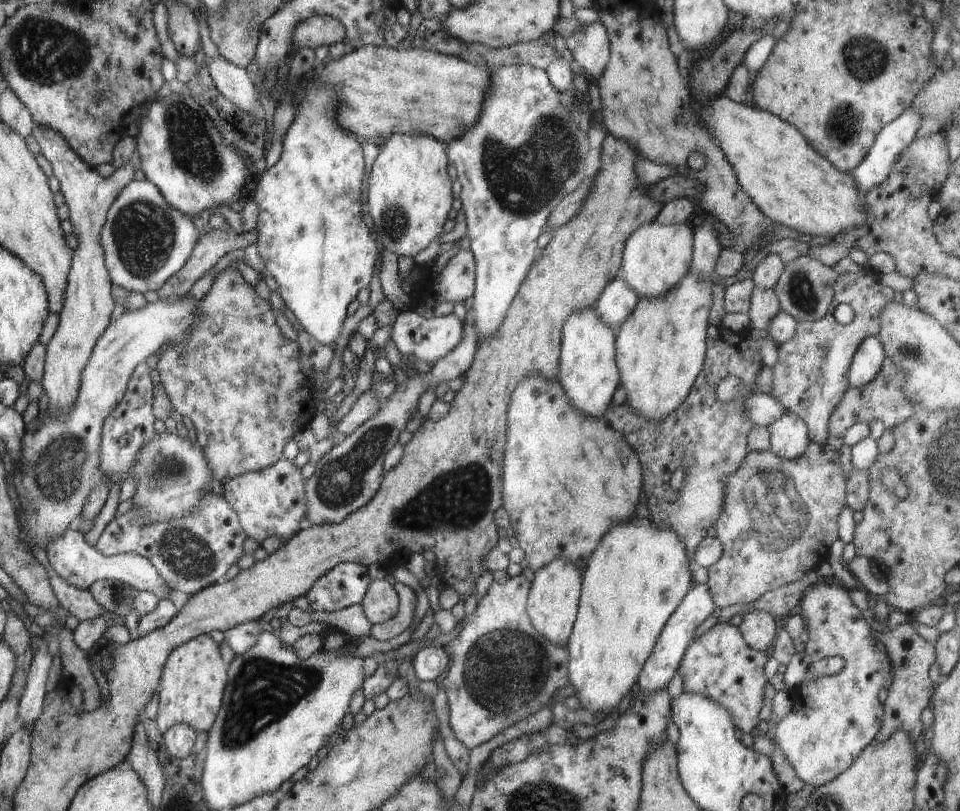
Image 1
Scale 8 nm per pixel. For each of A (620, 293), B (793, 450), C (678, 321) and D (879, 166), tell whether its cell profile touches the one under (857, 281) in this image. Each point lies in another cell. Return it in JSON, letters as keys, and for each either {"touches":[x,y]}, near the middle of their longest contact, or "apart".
{"A":"apart","B":{"touches":[802,420]},"C":"apart","D":"apart"}

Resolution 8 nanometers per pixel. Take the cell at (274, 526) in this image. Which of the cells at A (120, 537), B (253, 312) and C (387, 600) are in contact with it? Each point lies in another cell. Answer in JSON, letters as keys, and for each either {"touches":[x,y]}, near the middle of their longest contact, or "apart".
{"A":{"touches":[231,505]},"B":{"touches":[249,471]},"C":"apart"}

